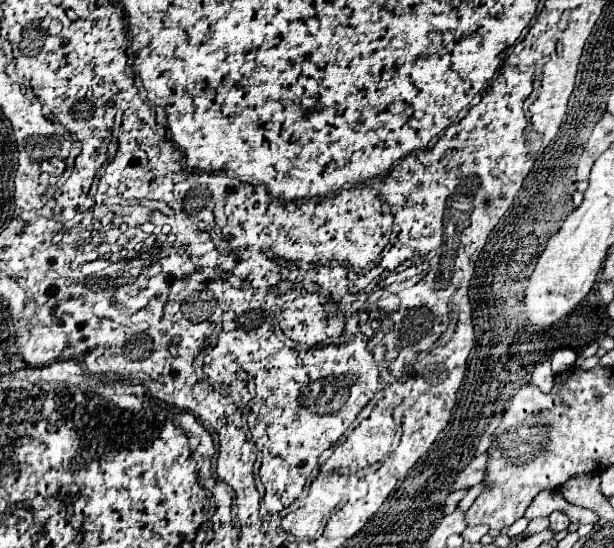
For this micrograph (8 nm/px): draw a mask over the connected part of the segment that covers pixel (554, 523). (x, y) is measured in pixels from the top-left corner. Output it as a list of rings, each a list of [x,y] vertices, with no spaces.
[[[552,512],[550,516],[548,516],[548,528],[552,530],[552,532],[560,532],[560,530],[566,530],[568,528],[568,524],[570,524],[570,520],[568,520],[568,516],[566,514],[562,514],[562,512]]]

